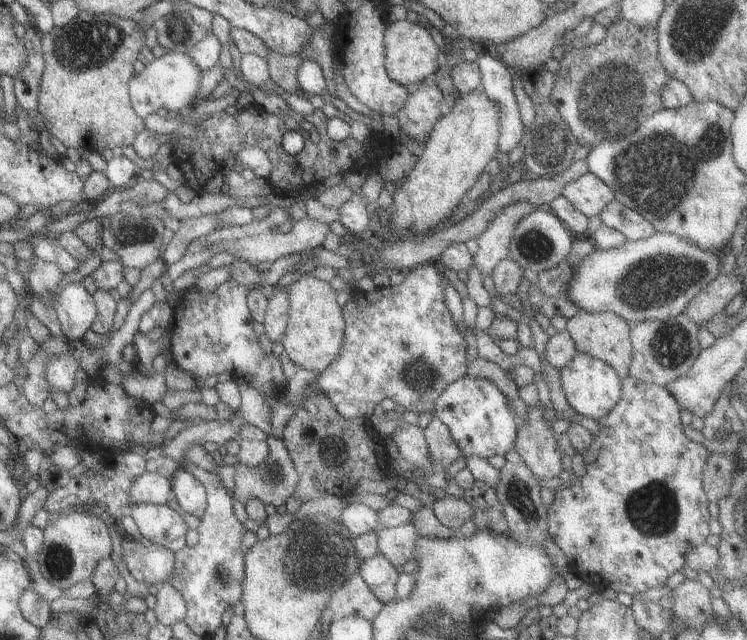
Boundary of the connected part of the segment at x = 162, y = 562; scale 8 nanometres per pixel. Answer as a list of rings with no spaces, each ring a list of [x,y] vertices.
[[[123,534],[121,558],[132,579],[147,586],[166,583],[174,566],[174,554],[160,545],[140,544]]]

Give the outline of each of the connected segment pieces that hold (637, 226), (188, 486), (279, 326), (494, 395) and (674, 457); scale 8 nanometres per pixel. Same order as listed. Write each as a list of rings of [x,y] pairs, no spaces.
[[[615,200],[609,202],[598,215],[601,225],[617,230],[626,241],[645,239],[655,232],[647,220]]]
[[[177,468],[169,478],[170,490],[175,495],[179,509],[186,514],[201,517],[205,507],[202,485],[182,468]]]
[[[274,287],[273,295],[268,299],[264,313],[263,333],[271,343],[280,340],[286,330],[286,319],[288,318],[288,305],[286,302],[285,288]]]
[[[465,374],[451,382],[435,400],[435,416],[450,433],[451,439],[464,457],[487,459],[504,456],[514,448],[519,423],[505,397],[490,381]]]
[[[625,376],[620,382],[619,401],[605,416],[595,421],[596,430],[591,433],[591,442],[581,454],[583,463],[585,463],[585,474],[577,483],[553,487],[553,502],[546,508],[546,526],[551,541],[559,547],[566,559],[566,568],[569,573],[593,587],[597,593],[604,589],[611,589],[615,593],[625,593],[633,598],[633,596],[639,596],[648,589],[665,585],[667,577],[678,571],[681,572],[687,554],[693,548],[704,543],[705,538],[710,534],[707,527],[710,520],[707,511],[708,501],[702,488],[702,471],[708,458],[708,452],[702,444],[691,442],[685,437],[682,430],[683,426],[679,420],[680,409],[675,400],[668,394],[666,387],[643,383],[634,380],[631,376]]]

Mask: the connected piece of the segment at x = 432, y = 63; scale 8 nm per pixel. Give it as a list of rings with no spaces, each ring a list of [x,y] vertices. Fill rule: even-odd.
[[[397,20],[387,23],[383,34],[384,66],[387,77],[403,87],[425,78],[436,78],[442,49],[433,42],[429,32],[417,22]]]

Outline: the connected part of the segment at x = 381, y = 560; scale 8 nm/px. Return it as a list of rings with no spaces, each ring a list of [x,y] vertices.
[[[380,553],[361,560],[357,574],[381,604],[393,600],[397,570]]]

